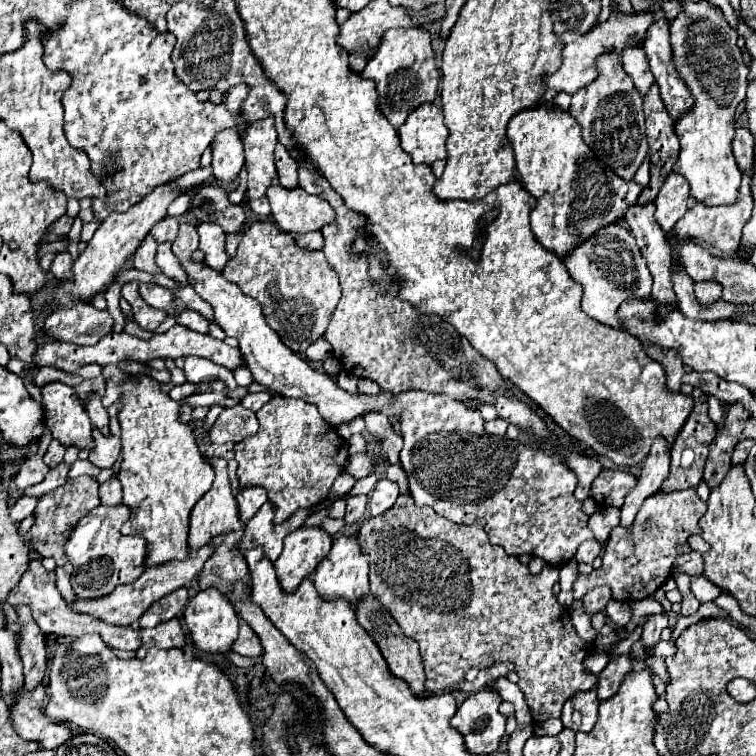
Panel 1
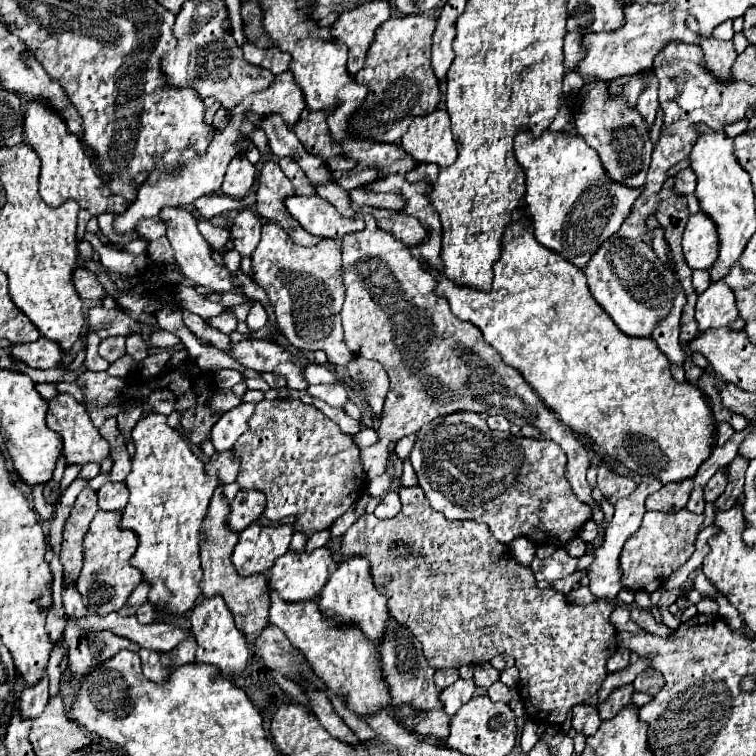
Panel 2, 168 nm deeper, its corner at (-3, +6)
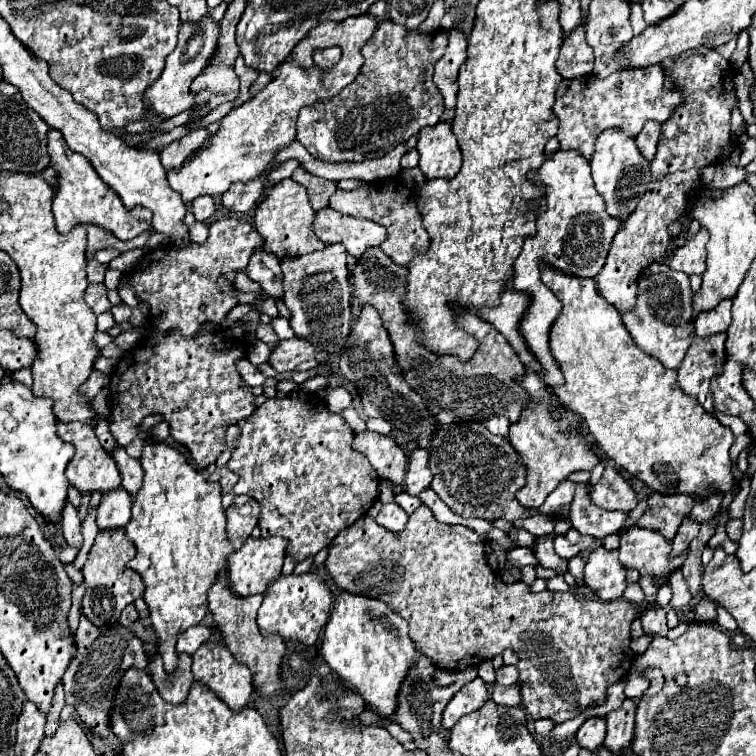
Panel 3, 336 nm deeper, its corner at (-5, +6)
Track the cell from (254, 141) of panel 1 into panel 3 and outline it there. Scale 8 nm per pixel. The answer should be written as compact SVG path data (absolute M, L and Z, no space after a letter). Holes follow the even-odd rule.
M284 179L280 183L276 183L272 189L268 189L266 197L262 199L262 203L258 205L256 215L254 215L256 229L266 239L266 249L270 253L274 253L276 257L284 257L286 253L304 255L304 253L312 253L312 251L324 247L324 243L318 241L312 233L312 227L310 227L312 219L314 219L314 209L308 203L306 189L292 179Z

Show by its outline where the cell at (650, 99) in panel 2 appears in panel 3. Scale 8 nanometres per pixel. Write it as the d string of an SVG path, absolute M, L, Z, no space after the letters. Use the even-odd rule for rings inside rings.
M646 121L644 129L640 131L640 135L636 137L638 149L640 153L652 161L656 155L656 145L658 145L658 137L660 137L660 123L658 121Z

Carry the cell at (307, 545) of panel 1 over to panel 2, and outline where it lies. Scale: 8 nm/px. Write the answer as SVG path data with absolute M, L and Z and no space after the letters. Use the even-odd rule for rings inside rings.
M326 547L316 549L312 553L288 551L286 555L278 557L278 561L274 561L274 567L266 573L266 579L268 579L268 587L274 589L282 601L300 603L320 597L320 591L330 577L330 569L332 569L332 555Z

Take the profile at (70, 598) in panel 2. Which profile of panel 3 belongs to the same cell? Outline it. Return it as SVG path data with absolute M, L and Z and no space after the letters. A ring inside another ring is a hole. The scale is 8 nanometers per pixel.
M82 615L78 631L74 635L78 651L76 651L76 657L72 659L70 667L66 669L66 673L62 677L64 691L66 691L66 703L74 705L82 723L90 731L100 733L116 751L120 751L120 741L108 729L108 717L110 717L110 709L112 709L114 689L118 687L120 677L124 675L126 669L130 669L130 667L144 669L148 663L148 655L144 653L142 641L128 627L120 625L118 633L120 633L120 643L104 643L104 631L100 627L92 625Z

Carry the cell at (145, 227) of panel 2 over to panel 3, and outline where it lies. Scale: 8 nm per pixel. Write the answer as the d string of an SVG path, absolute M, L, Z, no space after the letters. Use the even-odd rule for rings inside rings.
M56 129L48 131L48 157L50 157L50 167L56 171L56 179L58 179L56 195L52 201L52 213L60 233L68 233L78 223L94 223L112 231L118 239L126 241L150 229L152 211L140 205L128 211L120 201L120 197L116 197L116 193L112 193L112 189L108 189L108 185L104 185L104 181L96 177L92 165L88 165L88 161L84 161L80 153L72 153L72 149L68 149L62 133Z

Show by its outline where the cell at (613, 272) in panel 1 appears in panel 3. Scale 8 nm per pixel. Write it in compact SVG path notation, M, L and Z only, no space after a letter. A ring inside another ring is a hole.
M654 261L636 279L636 287L638 297L634 309L622 313L622 321L628 333L644 353L656 357L662 365L670 369L678 369L692 343L690 335L694 333L694 329L690 329L688 325L688 321L692 319L692 291L688 275L670 269L662 261Z

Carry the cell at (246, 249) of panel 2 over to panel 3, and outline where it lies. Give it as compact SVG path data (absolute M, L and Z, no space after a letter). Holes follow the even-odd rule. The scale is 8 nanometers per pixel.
M264 247L252 253L252 259L248 261L246 273L250 275L252 281L260 283L266 295L272 297L282 297L282 271L280 271L280 261L278 257L272 257Z

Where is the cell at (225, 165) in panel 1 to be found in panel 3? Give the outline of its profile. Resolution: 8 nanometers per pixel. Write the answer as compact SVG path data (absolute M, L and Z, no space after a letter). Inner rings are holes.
M232 183L230 189L222 195L222 203L232 211L246 213L258 203L262 191L264 191L262 183Z

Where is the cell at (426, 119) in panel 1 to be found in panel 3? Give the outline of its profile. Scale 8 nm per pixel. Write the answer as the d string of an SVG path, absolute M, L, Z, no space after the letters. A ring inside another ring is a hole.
M446 121L420 129L416 149L420 153L418 167L426 179L454 177L462 165L462 153L458 149L452 127Z

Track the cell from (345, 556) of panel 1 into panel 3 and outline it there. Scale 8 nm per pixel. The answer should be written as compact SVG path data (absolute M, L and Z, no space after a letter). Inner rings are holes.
M340 589L324 627L322 655L330 669L350 689L358 691L372 711L386 717L396 711L398 689L406 671L414 665L414 643L408 637L408 623L384 601Z

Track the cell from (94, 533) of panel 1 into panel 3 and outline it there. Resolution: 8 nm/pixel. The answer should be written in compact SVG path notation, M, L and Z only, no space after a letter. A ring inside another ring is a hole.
M102 529L94 539L94 545L88 553L88 559L82 567L82 575L86 581L86 593L82 599L82 613L98 627L114 625L122 613L122 609L136 601L144 593L142 577L130 569L126 563L136 555L132 541L126 539L124 529Z

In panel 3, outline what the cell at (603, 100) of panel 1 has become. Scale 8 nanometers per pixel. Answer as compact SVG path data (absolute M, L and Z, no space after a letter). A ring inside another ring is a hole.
M606 129L596 137L596 151L592 155L592 177L598 193L606 201L606 209L612 217L626 219L646 193L650 183L650 163L636 149L636 137L620 133L620 129Z

